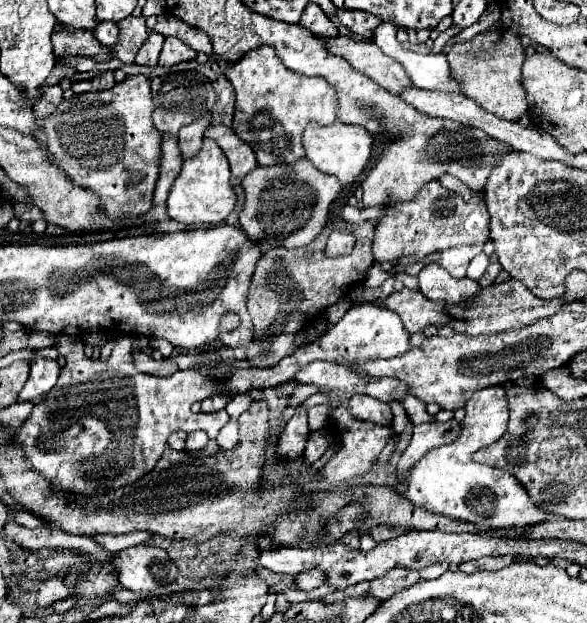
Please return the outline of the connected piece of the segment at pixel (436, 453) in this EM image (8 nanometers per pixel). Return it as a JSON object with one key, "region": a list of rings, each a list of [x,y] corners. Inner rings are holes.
{"region":[[[489,386],[473,394],[465,404],[465,420],[461,424],[459,436],[453,444],[445,444],[427,452],[409,472],[405,498],[415,506],[431,510],[435,514],[445,514],[455,520],[465,520],[477,524],[481,530],[523,530],[535,522],[543,522],[545,514],[539,510],[527,490],[499,468],[483,466],[473,462],[473,452],[499,440],[507,430],[507,398],[501,386]]]}

